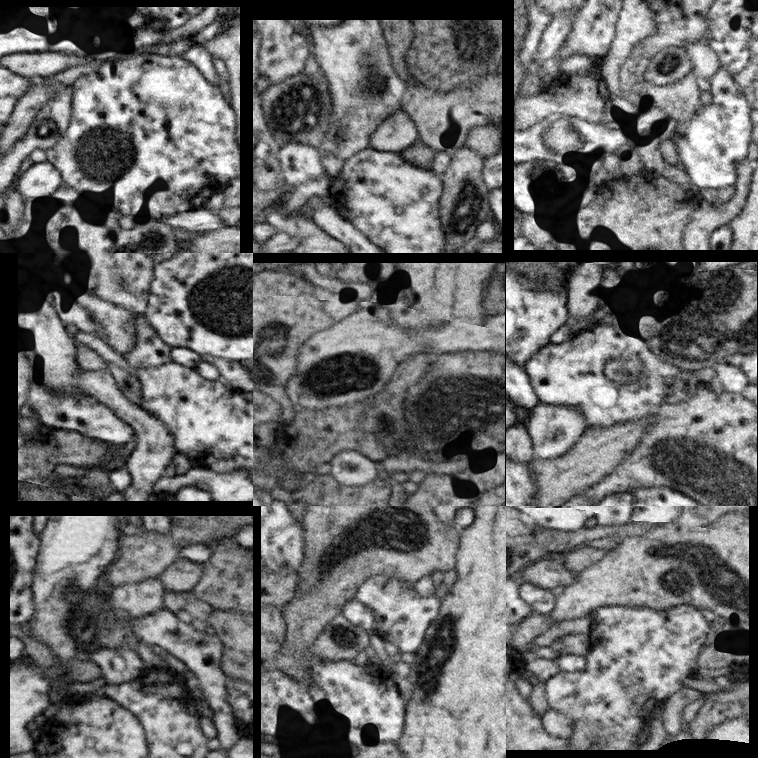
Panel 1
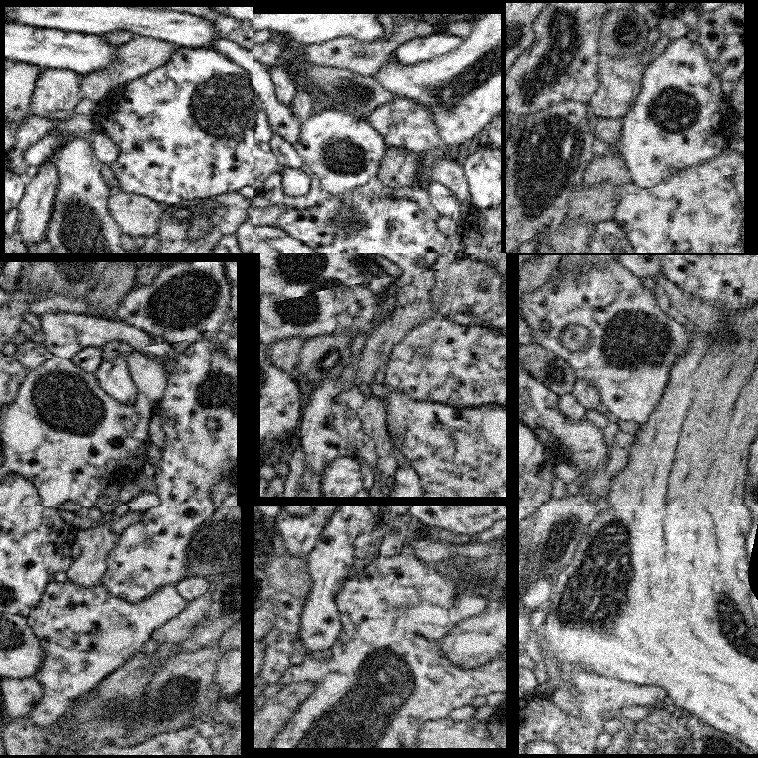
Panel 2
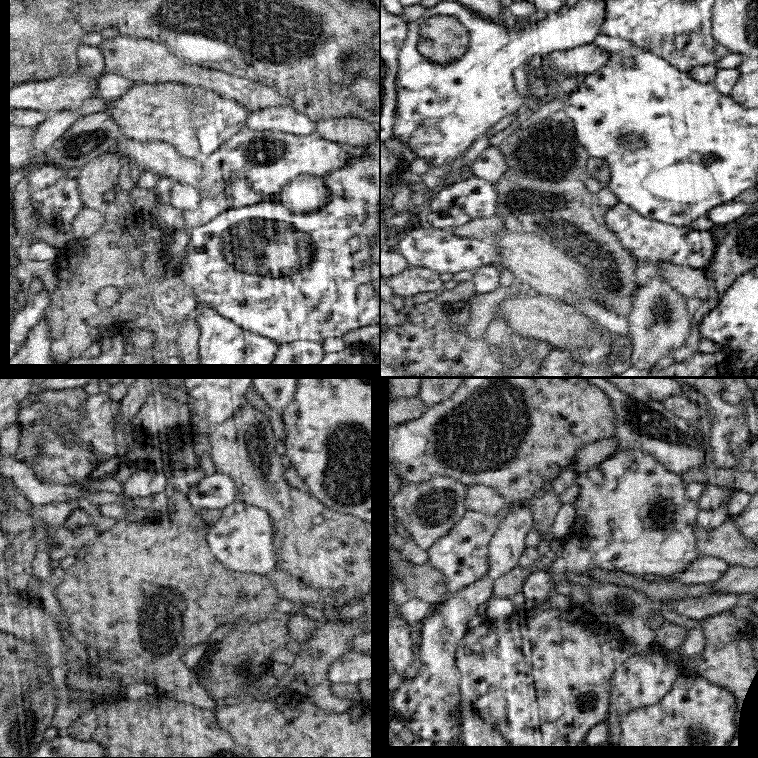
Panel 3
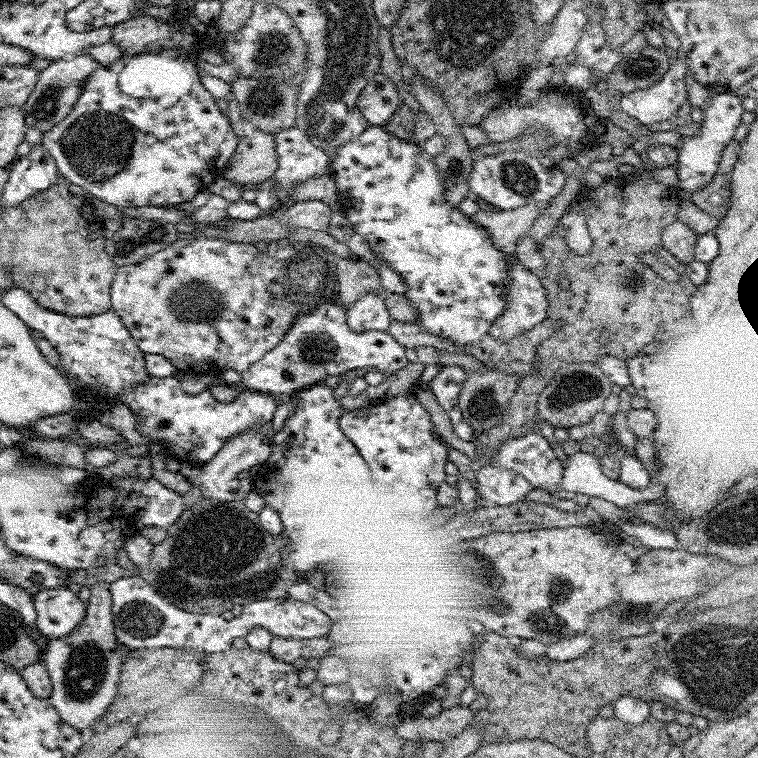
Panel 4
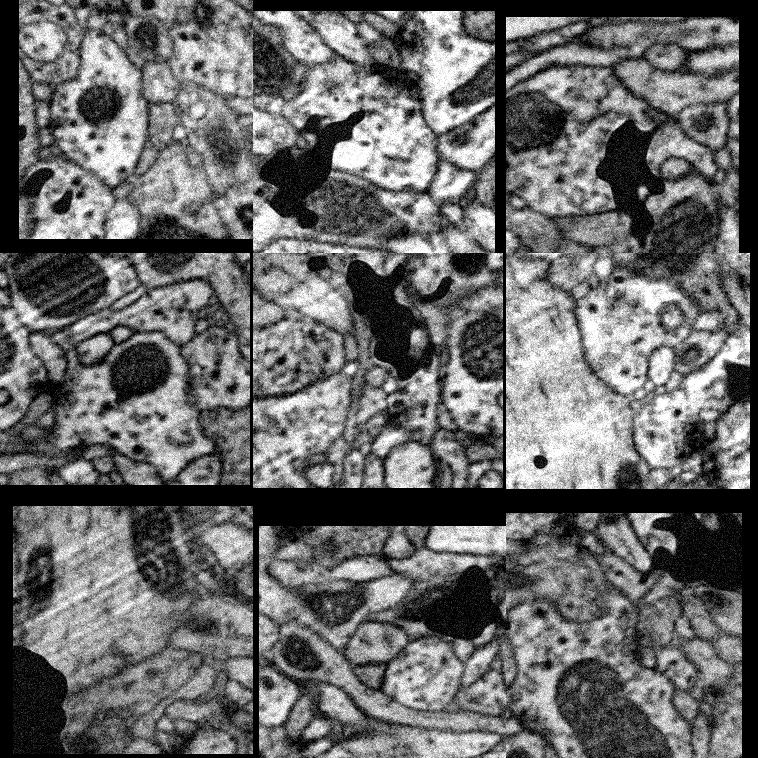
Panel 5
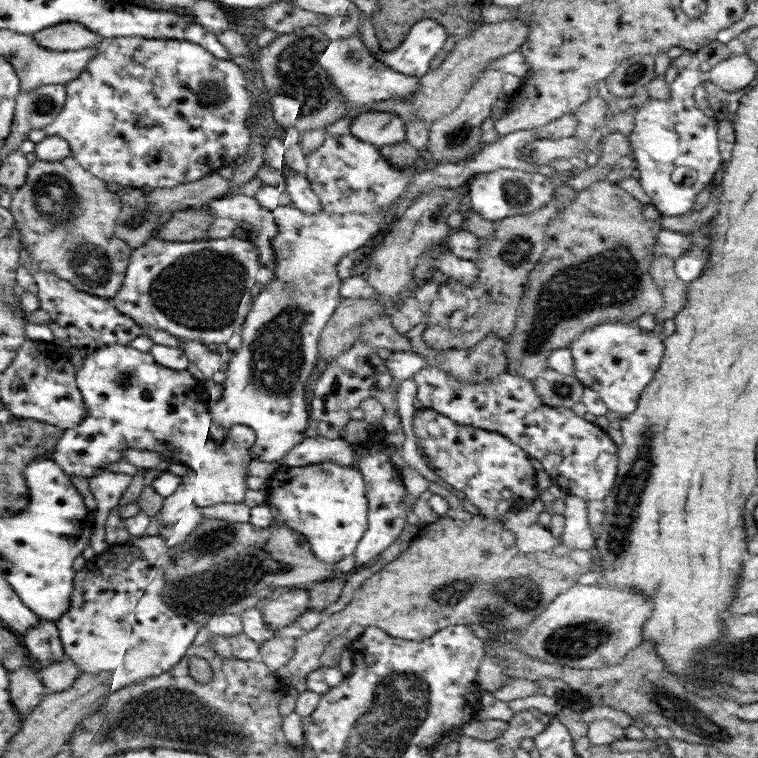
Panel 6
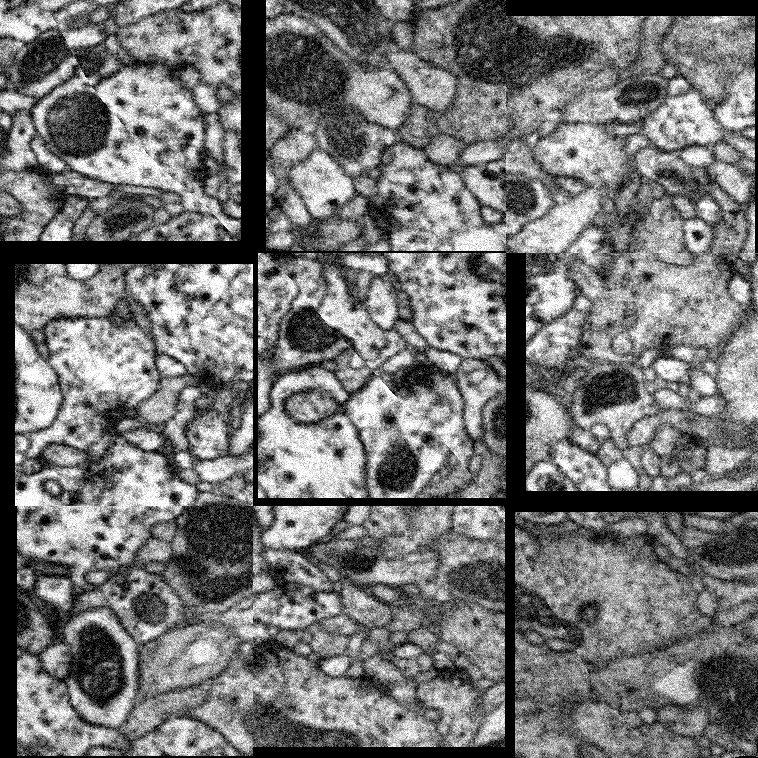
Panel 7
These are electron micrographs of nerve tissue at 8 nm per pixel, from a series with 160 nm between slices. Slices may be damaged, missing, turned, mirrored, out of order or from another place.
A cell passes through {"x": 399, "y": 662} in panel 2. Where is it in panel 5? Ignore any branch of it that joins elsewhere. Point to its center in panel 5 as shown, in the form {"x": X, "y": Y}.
{"x": 624, "y": 748}

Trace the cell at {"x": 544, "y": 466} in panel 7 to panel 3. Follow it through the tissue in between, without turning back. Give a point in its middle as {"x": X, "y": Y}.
{"x": 217, "y": 492}

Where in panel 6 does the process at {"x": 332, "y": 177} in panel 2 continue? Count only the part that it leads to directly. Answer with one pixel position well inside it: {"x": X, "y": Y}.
{"x": 349, "y": 176}

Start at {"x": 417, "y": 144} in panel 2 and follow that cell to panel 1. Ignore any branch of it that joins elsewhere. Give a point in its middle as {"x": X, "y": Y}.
{"x": 397, "y": 133}

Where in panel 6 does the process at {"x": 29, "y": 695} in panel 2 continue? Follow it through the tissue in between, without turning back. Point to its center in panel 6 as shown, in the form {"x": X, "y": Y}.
{"x": 43, "y": 642}

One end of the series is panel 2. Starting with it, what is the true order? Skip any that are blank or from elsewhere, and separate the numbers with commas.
2, 5, 6, 1, 4, 7, 3

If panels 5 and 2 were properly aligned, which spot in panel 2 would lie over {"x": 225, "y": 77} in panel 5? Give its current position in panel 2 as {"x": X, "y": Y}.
{"x": 553, "y": 89}

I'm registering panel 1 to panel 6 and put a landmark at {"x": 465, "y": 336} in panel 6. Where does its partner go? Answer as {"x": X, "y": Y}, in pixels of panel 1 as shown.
{"x": 244, "y": 588}

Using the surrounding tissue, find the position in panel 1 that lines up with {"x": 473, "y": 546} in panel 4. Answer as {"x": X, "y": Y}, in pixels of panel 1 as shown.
{"x": 699, "y": 535}

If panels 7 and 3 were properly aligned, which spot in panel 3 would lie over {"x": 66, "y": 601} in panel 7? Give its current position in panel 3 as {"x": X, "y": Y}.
{"x": 700, "y": 231}

